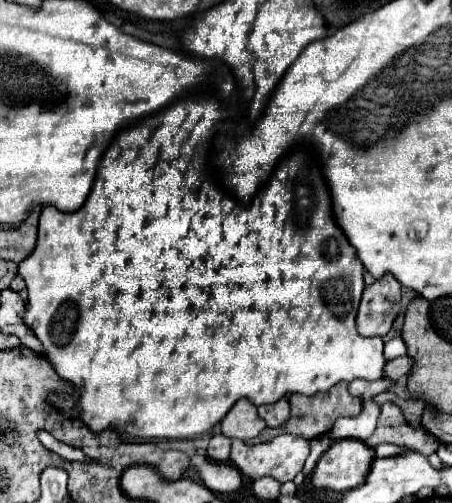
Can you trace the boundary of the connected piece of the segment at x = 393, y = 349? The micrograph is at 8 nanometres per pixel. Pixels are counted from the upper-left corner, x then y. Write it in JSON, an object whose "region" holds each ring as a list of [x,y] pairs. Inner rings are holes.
{"region":[[[395,336],[393,340],[389,340],[389,342],[385,344],[385,358],[387,360],[404,356],[406,355],[406,352],[407,346],[405,346],[405,342],[403,342],[403,338],[401,338],[401,336]]]}

